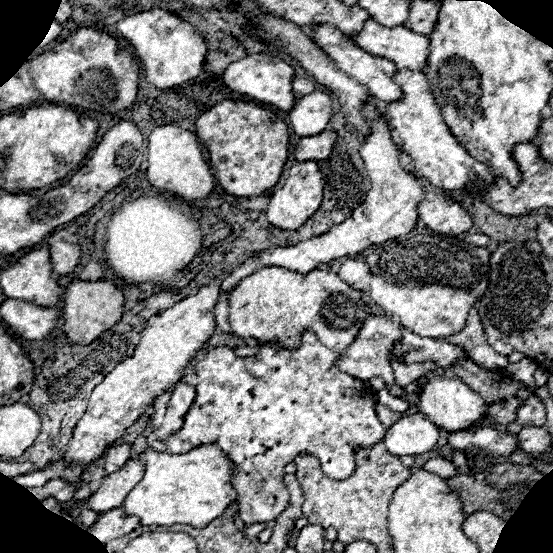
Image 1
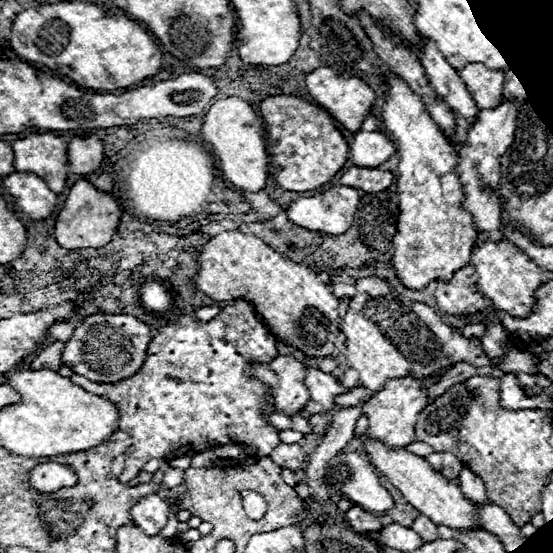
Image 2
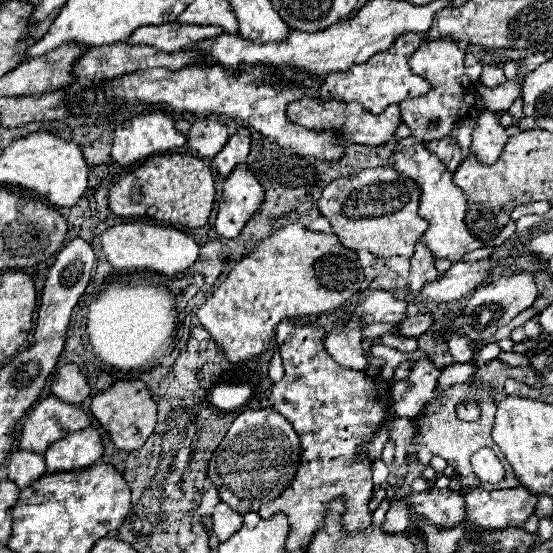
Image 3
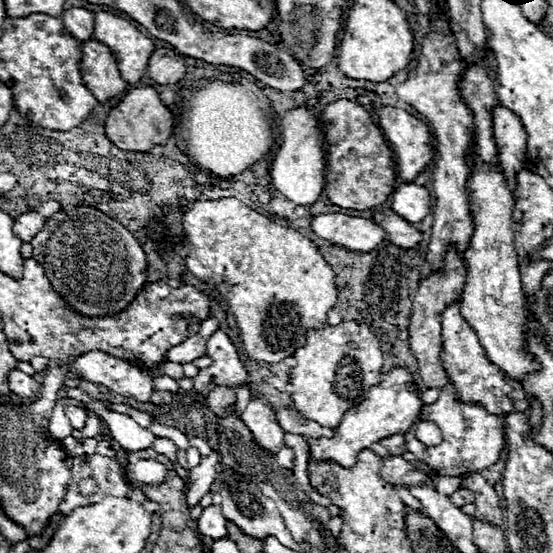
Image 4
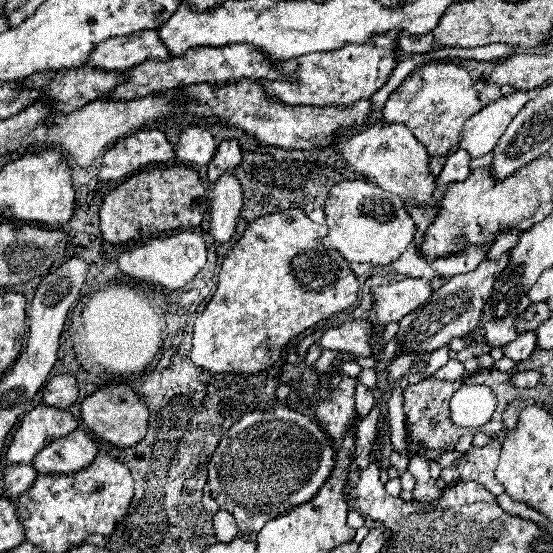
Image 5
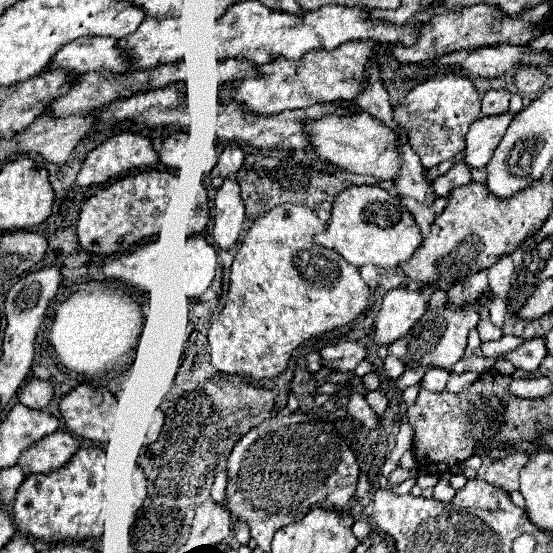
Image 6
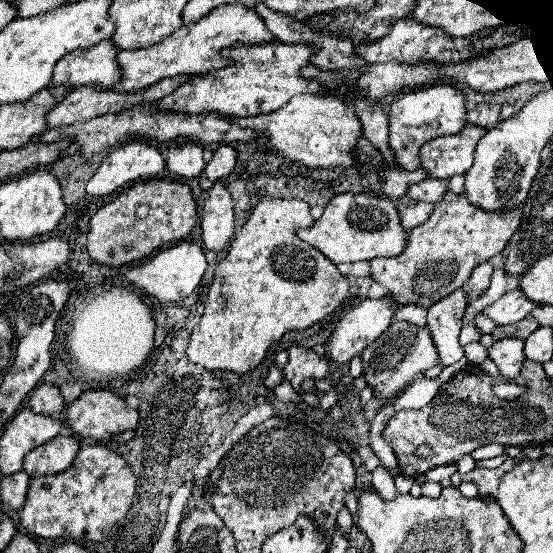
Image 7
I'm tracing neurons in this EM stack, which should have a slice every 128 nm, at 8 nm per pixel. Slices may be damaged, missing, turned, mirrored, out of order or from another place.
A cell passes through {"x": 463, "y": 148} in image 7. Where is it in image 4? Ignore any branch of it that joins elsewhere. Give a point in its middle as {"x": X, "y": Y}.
{"x": 457, "y": 528}

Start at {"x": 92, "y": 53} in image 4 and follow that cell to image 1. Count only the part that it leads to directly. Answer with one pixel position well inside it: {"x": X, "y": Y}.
{"x": 31, "y": 323}

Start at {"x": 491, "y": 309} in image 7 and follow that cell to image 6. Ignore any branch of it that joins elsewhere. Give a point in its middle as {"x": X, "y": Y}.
{"x": 550, "y": 295}

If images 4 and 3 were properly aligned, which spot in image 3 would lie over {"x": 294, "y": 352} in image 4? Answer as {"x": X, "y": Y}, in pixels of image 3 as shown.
{"x": 352, "y": 259}

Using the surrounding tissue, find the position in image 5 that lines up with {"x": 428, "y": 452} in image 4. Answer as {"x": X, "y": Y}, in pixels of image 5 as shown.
{"x": 452, "y": 125}

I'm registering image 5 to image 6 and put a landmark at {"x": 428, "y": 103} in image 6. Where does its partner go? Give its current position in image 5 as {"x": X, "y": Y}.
{"x": 419, "y": 102}

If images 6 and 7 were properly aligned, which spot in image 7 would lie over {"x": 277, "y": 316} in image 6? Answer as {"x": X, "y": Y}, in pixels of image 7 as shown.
{"x": 259, "y": 313}

